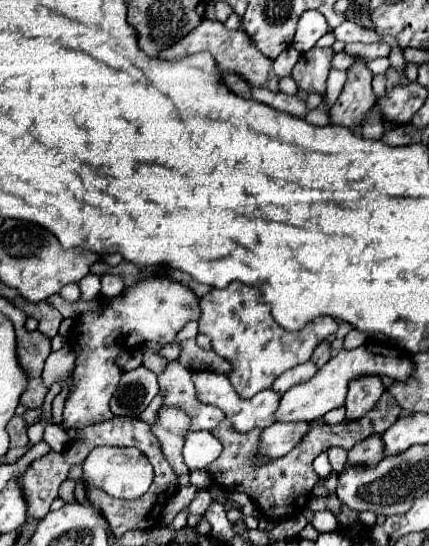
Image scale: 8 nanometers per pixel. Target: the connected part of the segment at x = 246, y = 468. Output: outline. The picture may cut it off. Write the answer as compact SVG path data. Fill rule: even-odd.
M384 391L380 401L376 403L376 407L368 415L364 415L360 421L342 421L338 425L326 425L324 419L316 419L310 423L310 431L304 435L302 443L296 445L296 449L292 449L288 455L272 459L261 465L256 460L261 430L254 429L248 433L238 433L228 421L224 421L218 429L212 431L212 435L216 435L220 439L220 443L224 445L224 451L208 467L208 471L214 477L214 481L220 483L224 489L242 491L248 497L252 497L252 501L260 507L262 515L268 517L270 521L296 517L302 513L304 505L308 503L310 489L318 481L318 475L312 469L312 461L322 451L328 451L330 447L344 447L350 451L364 437L368 437L372 433L384 433L384 429L390 429L396 423L400 413L402 413L400 405L396 405L394 397L388 391Z

